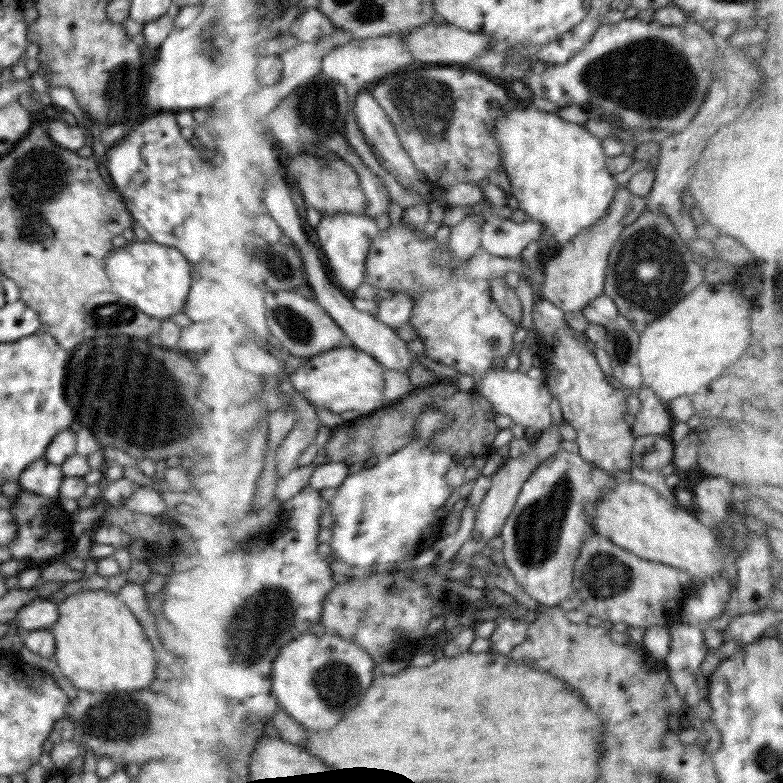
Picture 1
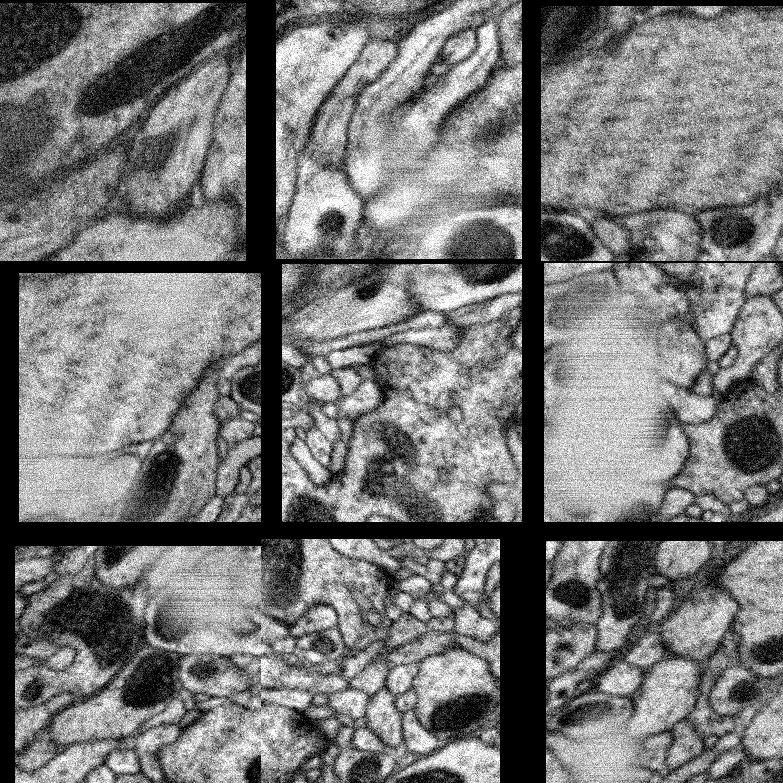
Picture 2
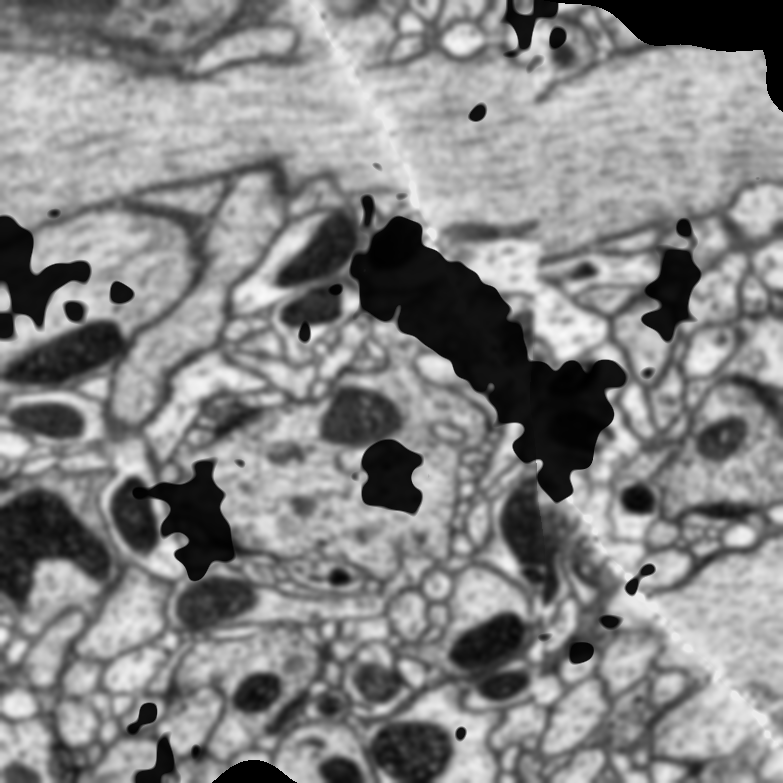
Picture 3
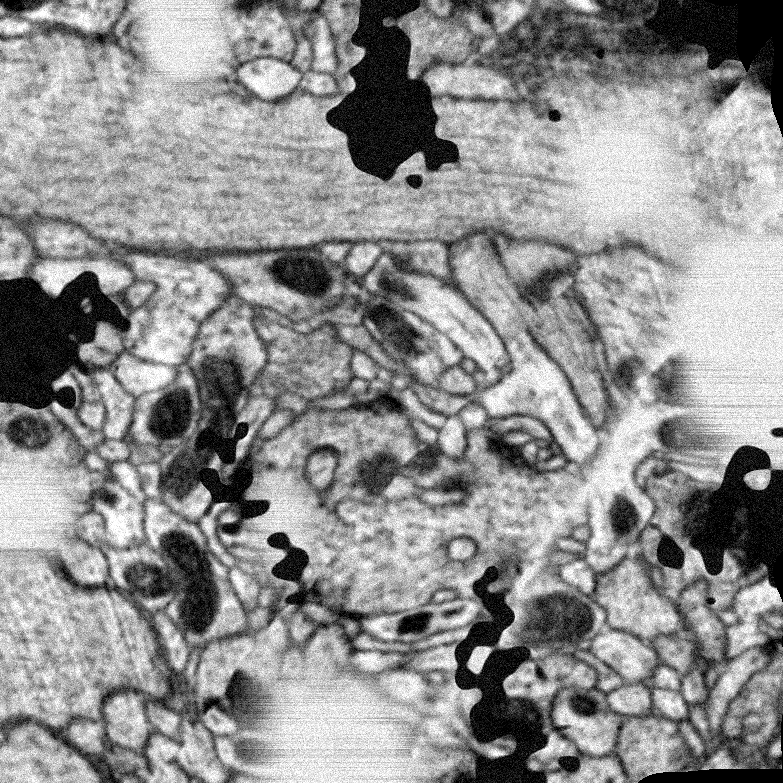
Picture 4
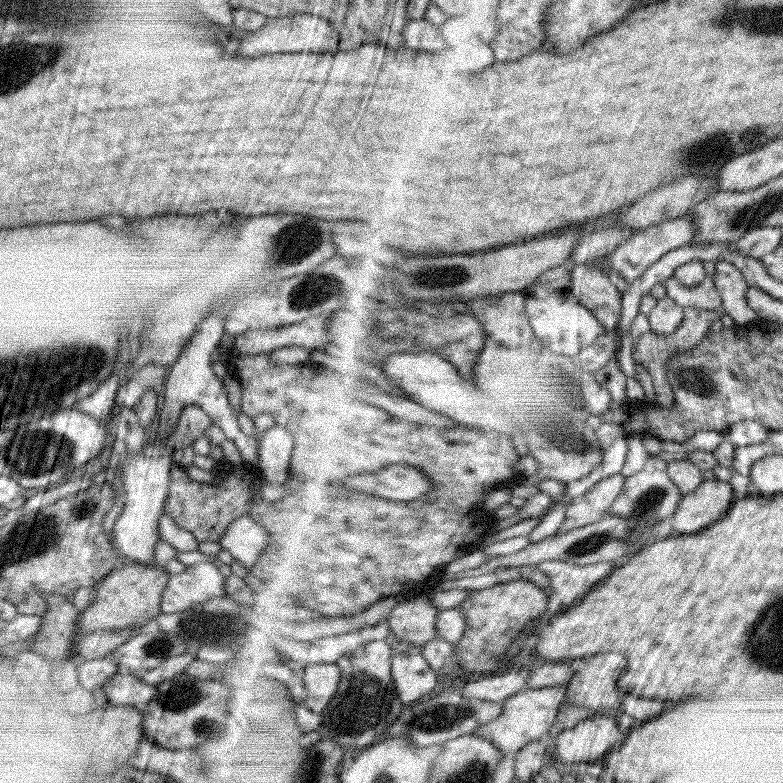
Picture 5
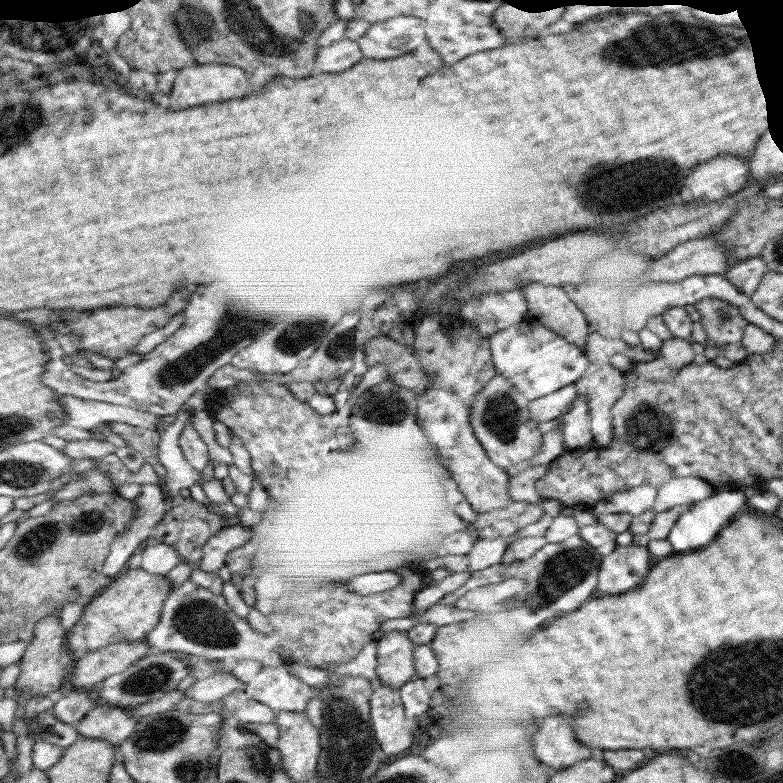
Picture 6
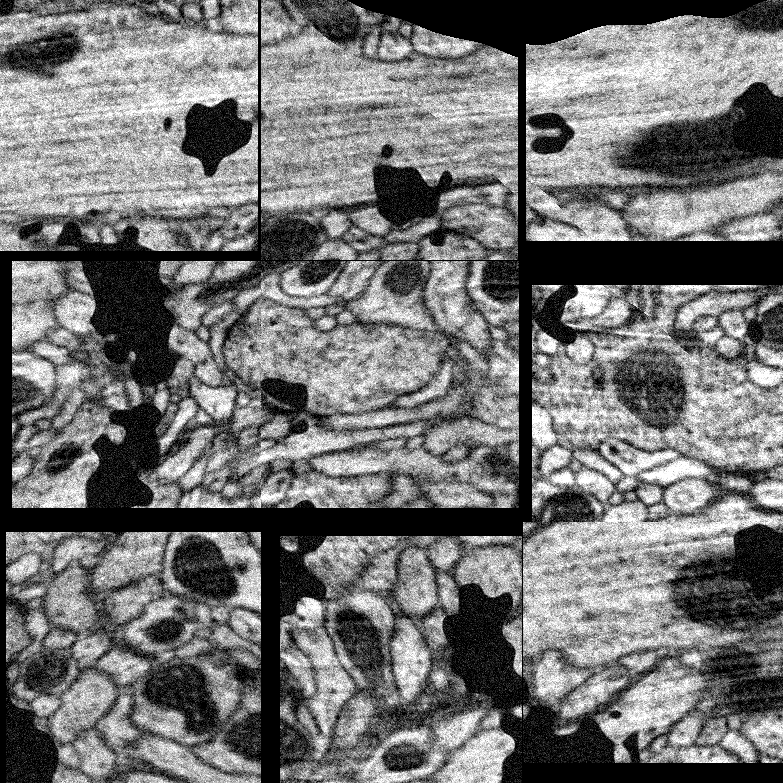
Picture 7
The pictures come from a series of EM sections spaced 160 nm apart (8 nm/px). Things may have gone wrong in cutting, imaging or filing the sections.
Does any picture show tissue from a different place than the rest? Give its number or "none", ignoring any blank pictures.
1

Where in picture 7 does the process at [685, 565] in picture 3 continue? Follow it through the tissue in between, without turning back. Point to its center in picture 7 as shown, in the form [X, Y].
[621, 521]

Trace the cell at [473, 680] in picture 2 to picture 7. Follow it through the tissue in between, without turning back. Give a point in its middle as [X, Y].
[490, 582]

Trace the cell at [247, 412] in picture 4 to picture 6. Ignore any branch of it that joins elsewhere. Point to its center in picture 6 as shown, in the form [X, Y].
[383, 422]

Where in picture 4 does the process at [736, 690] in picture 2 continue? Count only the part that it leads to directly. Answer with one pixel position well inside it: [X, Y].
[86, 736]

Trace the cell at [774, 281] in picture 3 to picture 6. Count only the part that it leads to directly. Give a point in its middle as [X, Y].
[744, 276]

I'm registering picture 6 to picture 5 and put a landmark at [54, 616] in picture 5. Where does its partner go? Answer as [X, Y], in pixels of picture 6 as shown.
[31, 653]

